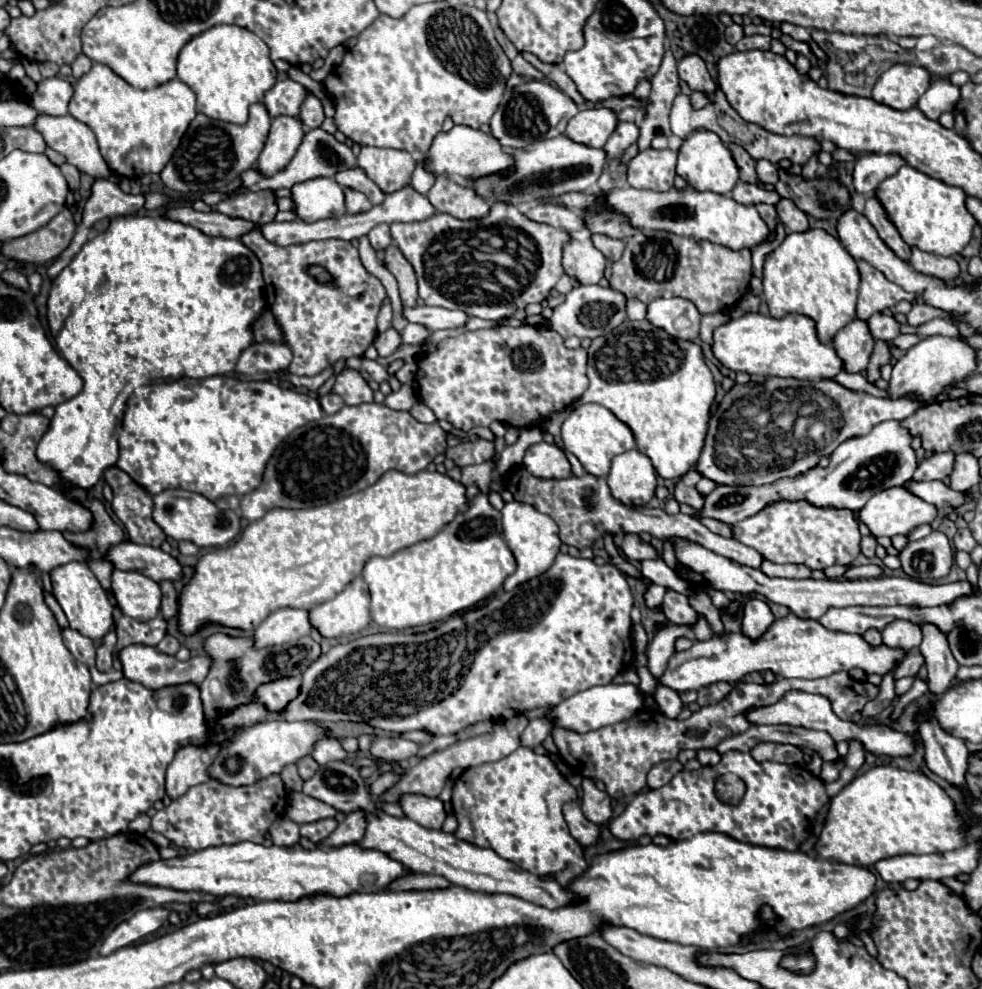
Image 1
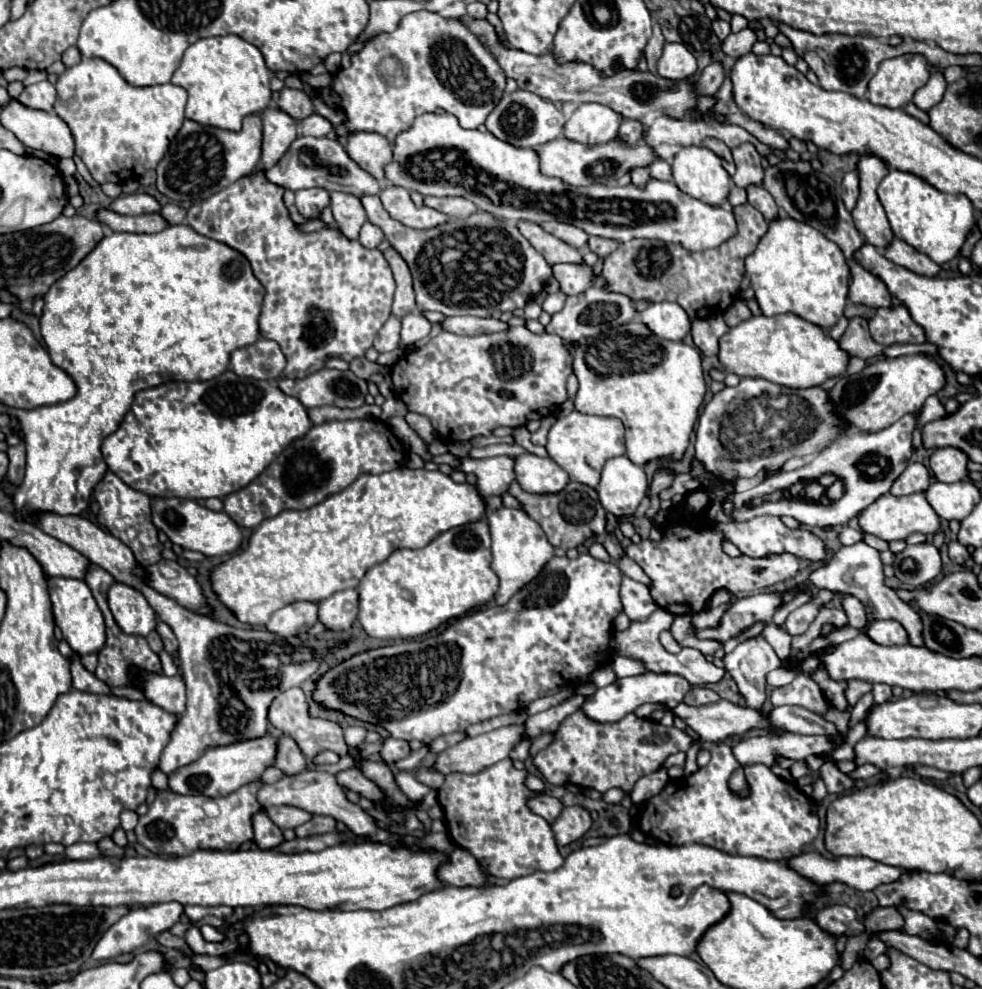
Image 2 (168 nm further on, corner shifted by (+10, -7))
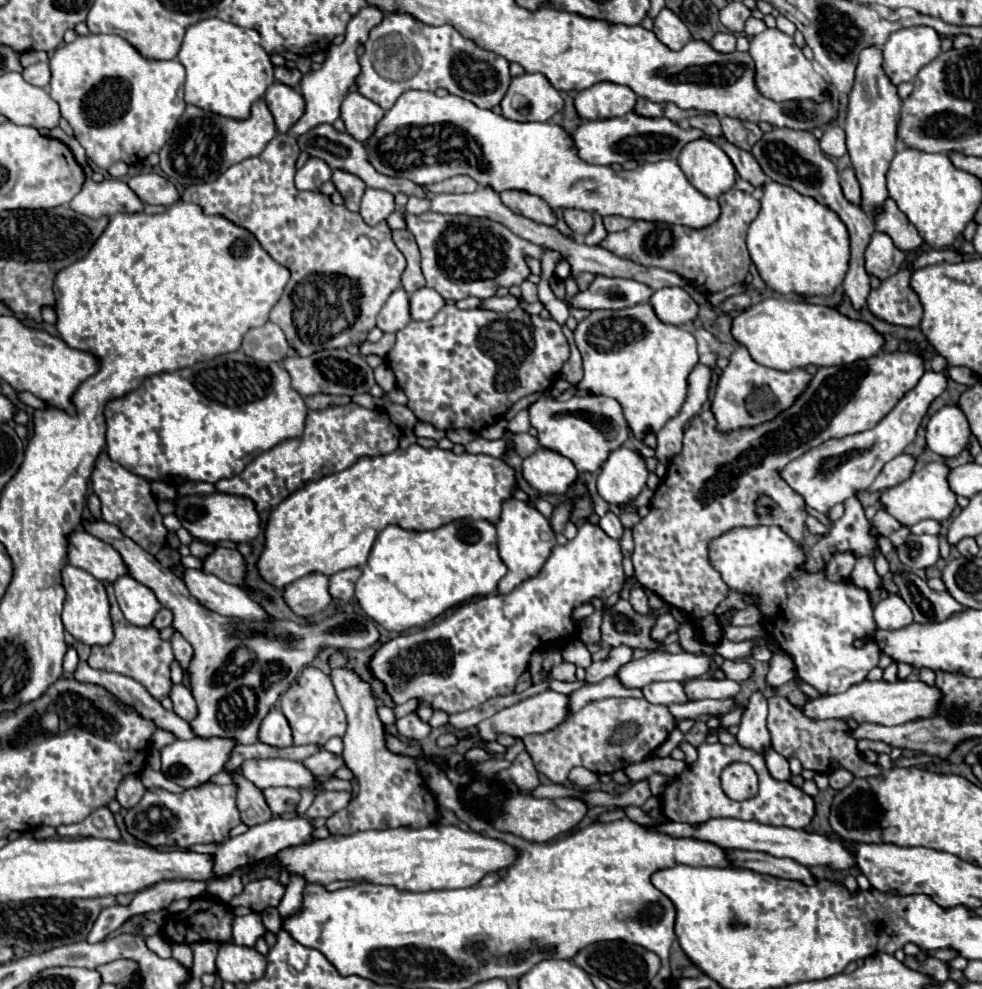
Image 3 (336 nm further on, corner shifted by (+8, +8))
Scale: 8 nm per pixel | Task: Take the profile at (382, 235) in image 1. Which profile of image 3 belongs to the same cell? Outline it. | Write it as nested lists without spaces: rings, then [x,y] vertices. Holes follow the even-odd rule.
[[[366,188],[362,196],[362,208],[360,216],[364,218],[366,224],[374,226],[390,216],[394,210],[394,196],[386,190],[376,190],[376,188]]]

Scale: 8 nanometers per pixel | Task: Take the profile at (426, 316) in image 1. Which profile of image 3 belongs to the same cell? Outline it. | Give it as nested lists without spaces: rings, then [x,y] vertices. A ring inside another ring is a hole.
[[[508,294],[508,296],[504,296],[504,298],[492,296],[492,298],[484,300],[484,304],[482,304],[482,308],[496,310],[496,312],[510,312],[510,310],[514,310],[514,308],[518,308],[518,306],[520,306],[520,300],[518,300],[516,296],[512,296],[512,294]]]

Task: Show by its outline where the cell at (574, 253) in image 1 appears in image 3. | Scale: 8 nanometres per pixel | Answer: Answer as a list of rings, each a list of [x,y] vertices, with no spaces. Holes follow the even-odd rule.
[[[500,192],[502,202],[516,214],[522,214],[534,222],[556,226],[554,210],[540,200],[540,196],[532,196],[528,192]]]

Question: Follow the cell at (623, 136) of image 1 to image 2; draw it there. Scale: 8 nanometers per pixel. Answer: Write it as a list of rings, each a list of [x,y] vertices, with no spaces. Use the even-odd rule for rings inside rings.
[[[624,119],[622,125],[620,125],[620,129],[618,129],[618,137],[616,139],[622,141],[622,143],[626,143],[628,147],[640,143],[640,139],[642,139],[642,125],[640,125],[640,121]]]

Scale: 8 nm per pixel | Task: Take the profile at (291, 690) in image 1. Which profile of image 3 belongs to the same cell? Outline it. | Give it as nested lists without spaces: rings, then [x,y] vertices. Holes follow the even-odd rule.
[[[306,666],[298,680],[280,696],[280,710],[284,712],[290,728],[292,728],[292,738],[296,746],[302,744],[318,744],[324,746],[328,738],[332,736],[344,736],[346,730],[346,718],[344,710],[336,698],[336,692],[332,688],[330,676],[324,674],[322,670],[314,666]]]

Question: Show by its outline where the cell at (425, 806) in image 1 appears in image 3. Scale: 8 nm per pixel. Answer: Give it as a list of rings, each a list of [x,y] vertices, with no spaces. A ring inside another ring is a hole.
[[[320,750],[318,754],[314,754],[314,756],[306,758],[306,760],[302,760],[302,764],[304,764],[314,776],[324,776],[324,778],[328,778],[334,770],[338,770],[338,768],[344,764],[344,760],[342,760],[340,756],[328,752],[328,750]]]

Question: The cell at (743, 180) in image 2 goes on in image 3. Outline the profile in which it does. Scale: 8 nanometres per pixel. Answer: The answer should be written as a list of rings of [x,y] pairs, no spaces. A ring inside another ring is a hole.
[[[722,116],[720,124],[722,124],[722,134],[738,148],[750,150],[752,144],[756,144],[762,138],[762,130],[754,122]]]

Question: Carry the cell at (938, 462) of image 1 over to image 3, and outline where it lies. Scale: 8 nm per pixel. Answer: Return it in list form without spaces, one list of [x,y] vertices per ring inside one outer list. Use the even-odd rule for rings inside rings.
[[[908,454],[896,456],[888,464],[884,464],[884,468],[876,476],[876,480],[870,484],[868,492],[884,492],[884,490],[908,480],[910,474],[912,474],[912,468],[914,468],[914,458],[912,456],[908,456]]]

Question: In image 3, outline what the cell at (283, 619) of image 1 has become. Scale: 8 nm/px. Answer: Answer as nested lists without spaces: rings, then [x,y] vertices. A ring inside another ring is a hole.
[[[320,572],[302,576],[300,580],[294,580],[286,586],[284,598],[292,612],[298,616],[312,616],[322,612],[332,600],[328,596],[328,576]]]

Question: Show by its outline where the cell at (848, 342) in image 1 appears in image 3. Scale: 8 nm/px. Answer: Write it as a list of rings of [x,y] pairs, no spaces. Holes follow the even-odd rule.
[[[774,128],[770,132],[764,132],[764,136],[752,146],[752,156],[758,160],[760,168],[764,170],[764,174],[770,180],[792,186],[800,194],[816,198],[820,204],[826,204],[828,208],[832,208],[840,216],[840,220],[848,226],[852,256],[850,256],[850,268],[846,272],[846,278],[844,278],[842,286],[844,286],[846,296],[852,300],[854,308],[860,310],[866,304],[866,298],[868,298],[868,292],[870,292],[868,274],[864,270],[864,250],[866,250],[866,246],[868,246],[868,242],[874,234],[874,218],[868,212],[864,212],[860,206],[854,206],[844,198],[840,182],[838,182],[836,166],[820,150],[820,144],[818,144],[814,134],[796,132],[796,130],[790,130],[790,128]]]

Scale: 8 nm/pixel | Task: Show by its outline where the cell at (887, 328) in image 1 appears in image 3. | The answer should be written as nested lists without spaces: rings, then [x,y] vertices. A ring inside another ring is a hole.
[[[924,250],[924,252],[920,252],[902,270],[898,270],[894,276],[882,280],[878,288],[870,290],[870,296],[868,296],[870,312],[876,318],[880,318],[880,320],[884,320],[888,324],[896,324],[896,326],[904,326],[904,328],[918,328],[920,320],[922,320],[922,310],[920,310],[920,300],[918,300],[916,292],[910,286],[912,272],[918,270],[918,268],[928,266],[928,262],[938,262],[940,264],[940,262],[960,262],[960,260],[962,260],[962,254],[958,250]]]

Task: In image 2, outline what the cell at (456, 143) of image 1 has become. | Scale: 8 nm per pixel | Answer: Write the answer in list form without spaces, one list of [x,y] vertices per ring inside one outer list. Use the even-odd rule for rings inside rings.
[[[424,113],[414,119],[408,131],[396,137],[394,159],[386,165],[386,179],[420,195],[466,197],[480,211],[490,211],[508,221],[542,223],[556,219],[576,225],[588,235],[616,241],[660,239],[680,243],[688,251],[704,251],[722,245],[738,233],[732,209],[702,203],[682,193],[674,181],[652,179],[644,191],[632,183],[626,187],[570,187],[540,173],[534,149],[516,149],[488,131],[462,129],[450,113]]]

